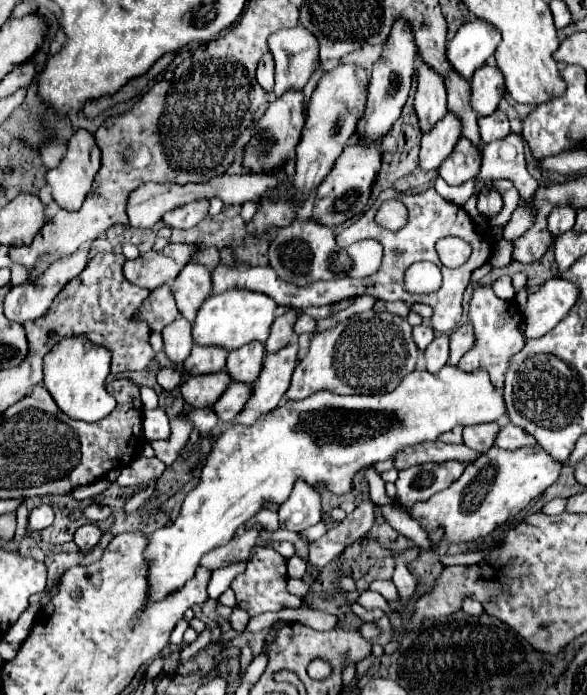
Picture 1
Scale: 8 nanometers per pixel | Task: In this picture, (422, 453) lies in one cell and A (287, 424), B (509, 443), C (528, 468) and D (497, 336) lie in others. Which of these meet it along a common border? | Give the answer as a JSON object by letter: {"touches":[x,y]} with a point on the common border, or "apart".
{"A":{"touches":[414,446]},"B":"apart","C":{"touches":[475,459]},"D":"apart"}

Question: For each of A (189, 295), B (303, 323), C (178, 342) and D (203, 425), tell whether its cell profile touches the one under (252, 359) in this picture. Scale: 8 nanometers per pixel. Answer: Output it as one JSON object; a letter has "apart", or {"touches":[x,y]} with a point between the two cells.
{"A":"apart","B":"apart","C":"apart","D":"apart"}

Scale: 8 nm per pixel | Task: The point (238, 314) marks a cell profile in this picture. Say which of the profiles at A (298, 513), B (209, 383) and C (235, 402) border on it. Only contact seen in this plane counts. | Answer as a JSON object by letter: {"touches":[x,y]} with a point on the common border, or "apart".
{"A":"apart","B":"apart","C":"apart"}

